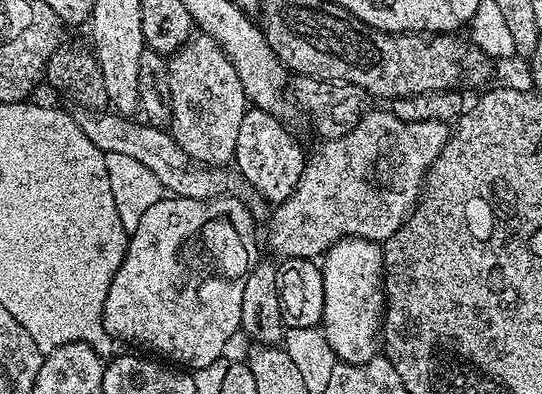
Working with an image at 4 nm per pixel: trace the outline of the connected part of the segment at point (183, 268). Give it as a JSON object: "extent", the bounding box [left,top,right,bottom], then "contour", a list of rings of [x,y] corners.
{"extent":[102,195,260,371],"contour":[[[166,195],[163,196],[161,201],[153,203],[152,207],[144,212],[134,233],[129,234],[126,242],[126,254],[116,271],[116,275],[112,279],[112,283],[108,287],[108,295],[104,299],[102,322],[106,329],[105,332],[109,336],[111,334],[114,337],[123,337],[126,341],[135,341],[136,344],[143,345],[146,349],[151,349],[151,351],[146,350],[151,354],[157,355],[175,366],[185,367],[190,371],[207,367],[210,363],[224,357],[226,344],[234,336],[239,336],[242,327],[240,303],[244,299],[244,283],[248,279],[248,275],[258,266],[260,260],[260,254],[258,254],[258,233],[254,230],[255,214],[245,200],[241,201],[240,198],[234,196],[212,197],[208,201],[187,201],[180,197]]]}

